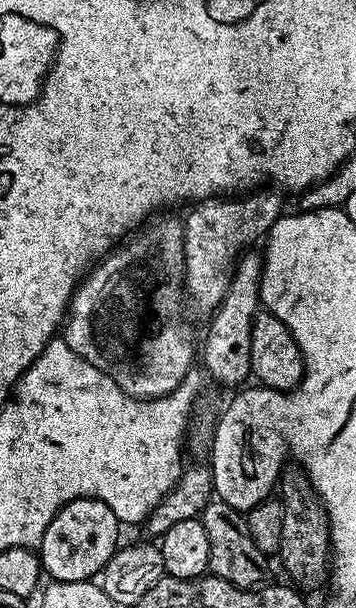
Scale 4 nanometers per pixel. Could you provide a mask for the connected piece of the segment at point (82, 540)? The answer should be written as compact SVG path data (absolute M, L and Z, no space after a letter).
M80 497L67 503L53 516L47 531L43 531L39 546L40 568L46 574L49 572L53 581L88 581L96 578L119 548L117 529L119 530L117 516L115 511L111 511L111 507L107 507L107 503L94 497Z

